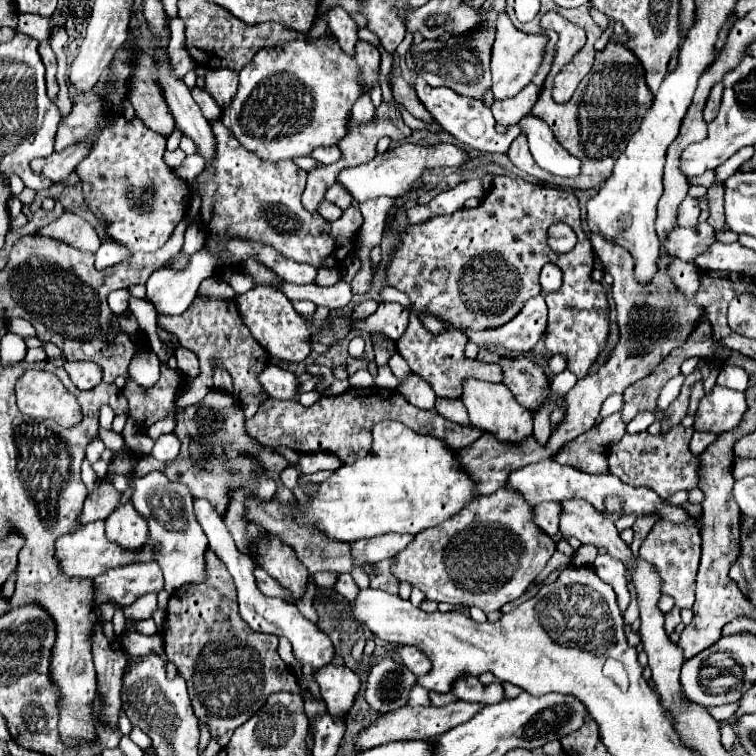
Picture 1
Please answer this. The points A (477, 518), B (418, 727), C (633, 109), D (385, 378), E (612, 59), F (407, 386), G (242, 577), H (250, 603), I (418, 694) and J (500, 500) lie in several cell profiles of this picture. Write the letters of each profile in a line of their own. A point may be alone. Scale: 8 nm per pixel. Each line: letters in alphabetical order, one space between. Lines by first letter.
A J
B
C E
D
F
G H
I

